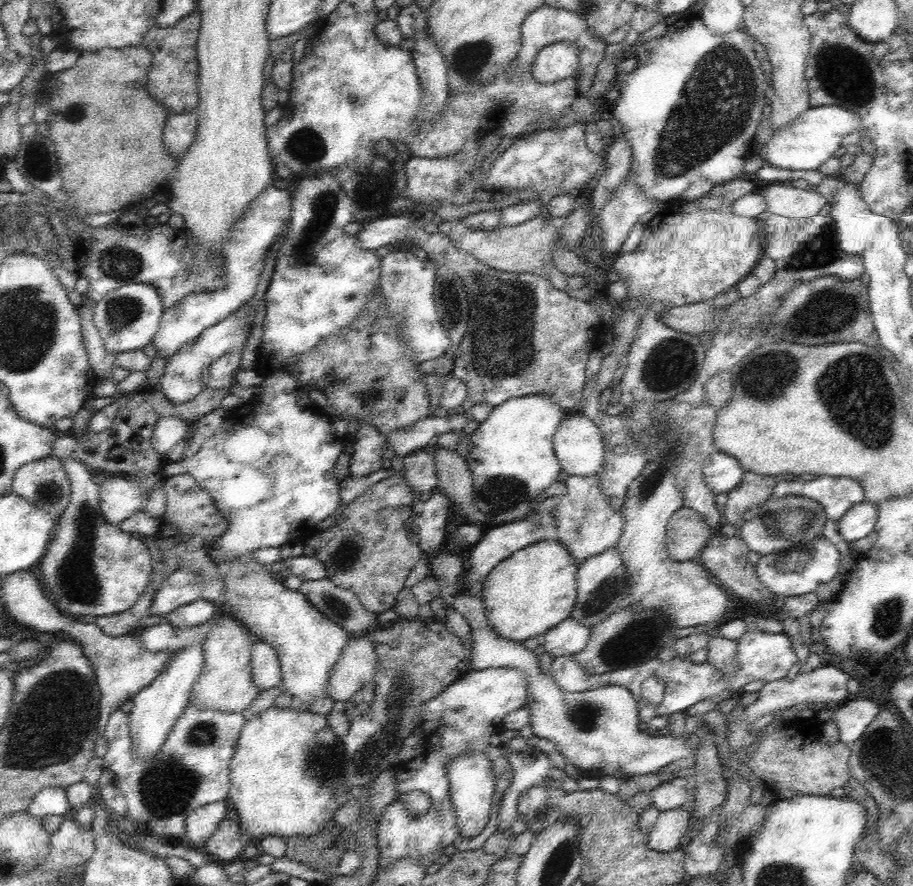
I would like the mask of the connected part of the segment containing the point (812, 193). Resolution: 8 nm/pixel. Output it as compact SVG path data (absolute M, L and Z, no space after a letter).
M790 182L772 184L766 190L758 191L764 197L766 211L788 218L810 218L818 214L828 202L828 198L815 188L801 189L791 185Z

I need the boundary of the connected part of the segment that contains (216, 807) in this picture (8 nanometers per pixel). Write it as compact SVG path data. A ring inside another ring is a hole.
M224 801L205 804L193 810L185 820L185 839L188 839L189 846L204 850L206 840L218 830L226 812Z

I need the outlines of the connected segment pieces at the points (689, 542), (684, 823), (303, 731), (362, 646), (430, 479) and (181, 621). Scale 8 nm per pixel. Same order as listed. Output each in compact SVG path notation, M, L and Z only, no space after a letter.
M684 506L678 508L669 519L665 534L670 560L690 561L704 550L708 539L713 535L714 532L698 512Z
M681 807L659 811L656 824L647 836L647 846L655 852L665 855L677 850L680 840L688 830L690 814Z
M274 706L248 716L229 764L230 786L227 797L232 800L238 812L241 828L250 838L280 836L286 840L292 836L314 836L322 832L342 805L335 802L335 798L347 795L351 789L350 786L345 786L344 755L343 739L334 734L327 723L326 715L296 707Z
M364 636L350 637L328 678L326 694L332 700L346 702L376 674L376 653Z
M430 448L407 454L403 458L403 462L403 475L414 494L424 495L437 488L437 470Z
M200 597L169 612L166 619L178 628L196 626L215 618L217 608L218 604Z

